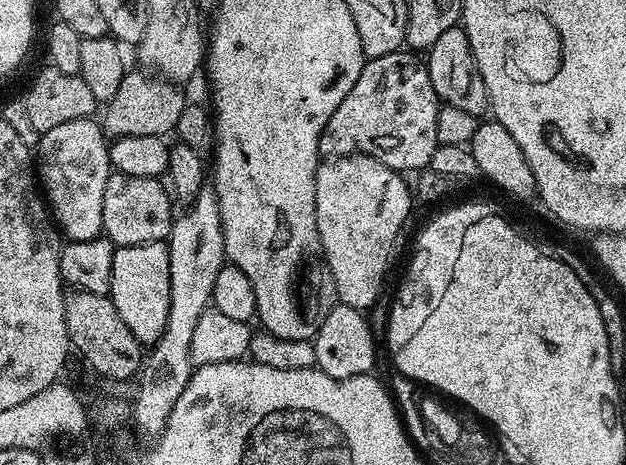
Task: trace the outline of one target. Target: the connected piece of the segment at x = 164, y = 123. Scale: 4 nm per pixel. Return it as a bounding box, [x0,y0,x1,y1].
[103,70,187,138]

